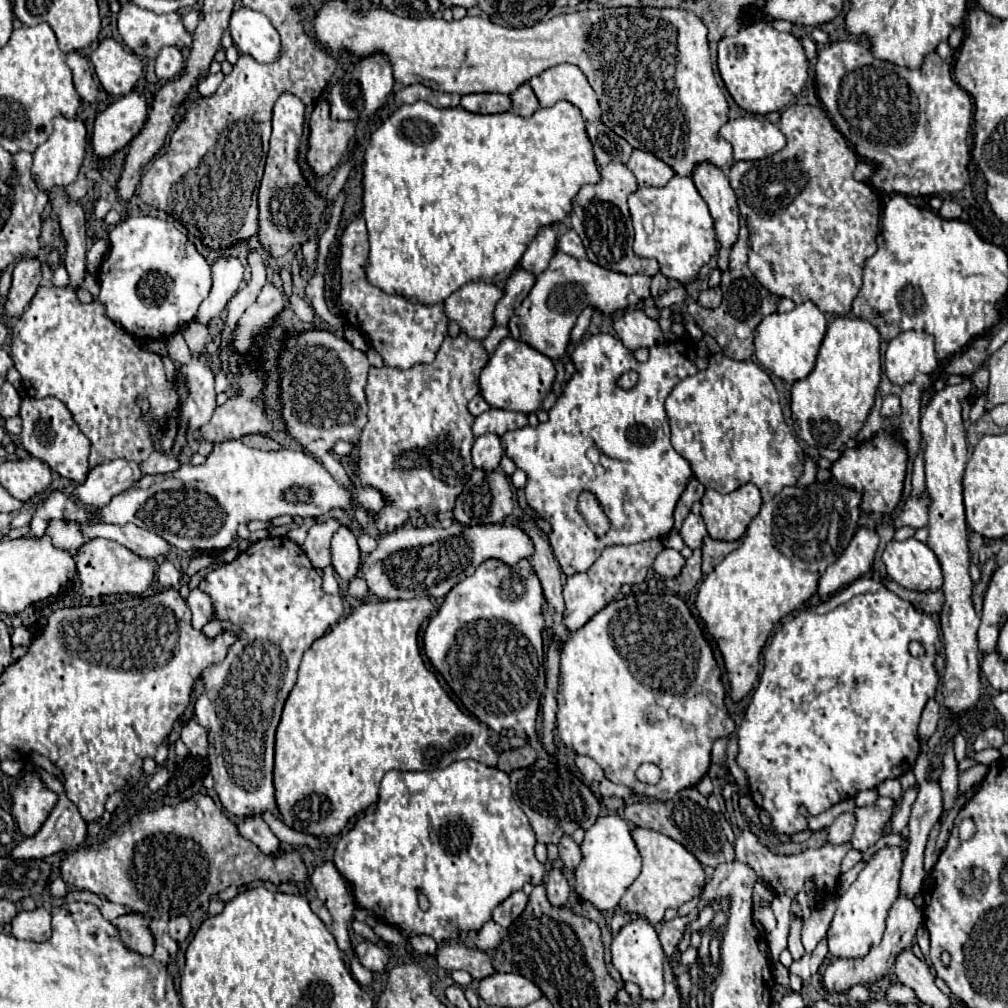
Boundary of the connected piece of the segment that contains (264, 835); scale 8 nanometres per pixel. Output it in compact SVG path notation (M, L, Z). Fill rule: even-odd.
M253 814L251 818L241 818L237 822L237 826L239 826L239 834L243 838L247 838L249 842L257 844L263 854L271 854L281 848L281 842L269 830L269 826L263 822L263 818L259 814Z

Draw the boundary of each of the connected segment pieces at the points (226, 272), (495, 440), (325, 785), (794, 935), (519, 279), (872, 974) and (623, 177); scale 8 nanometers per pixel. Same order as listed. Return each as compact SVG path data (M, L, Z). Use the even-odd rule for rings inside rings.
M221 254L217 262L211 266L213 270L213 288L209 296L201 302L195 320L203 326L207 326L213 318L217 318L227 302L235 296L235 292L241 286L243 280L243 264L237 256L231 254Z
M483 434L475 438L475 444L471 448L471 456L473 456L473 464L475 468L481 470L495 470L501 462L503 456L503 448L501 448L501 440L497 434Z
M427 596L423 598L411 598L411 600L369 600L363 602L355 612L351 612L347 618L335 622L335 626L329 628L327 634L317 638L309 650L303 654L303 662L299 668L299 678L297 684L293 686L291 694L287 696L287 702L283 706L281 722L277 726L275 734L275 802L277 810L281 814L281 820L303 834L311 834L317 838L331 838L341 834L341 830L347 826L347 822L373 802L377 802L379 794L379 782L385 772L389 770L439 770L447 768L449 764L465 758L473 758L485 766L495 766L497 764L497 754L489 746L489 728L481 724L477 718L467 716L459 710L459 706L449 698L449 694L441 688L437 682L435 674L429 672L423 664L417 634L421 622L431 614L433 604L429 602Z
M793 918L791 920L791 932L789 932L789 950L793 954L793 960L799 960L805 950L803 950L803 944L801 944L801 926L803 926L803 920L801 918Z
M517 268L515 274L511 274L511 278L507 278L503 288L503 298L495 306L495 326L507 326L509 320L505 320L505 306L507 308L511 306L511 310L519 308L519 304L529 294L533 284L535 284L535 276L521 268Z
M899 896L893 904L893 908L889 910L889 918L887 918L887 928L885 928L885 934L883 934L883 940L873 946L869 950L869 954L861 960L831 960L831 964L825 968L823 976L821 976L821 986L825 992L847 992L851 986L855 984L861 984L861 986L867 986L867 984L875 984L879 980L883 980L889 970L893 968L895 964L895 958L899 956L901 950L909 948L913 938L915 938L915 932L919 928L919 924L923 922L923 914L921 910L913 904L913 900L909 898L903 898Z
M609 162L601 168L601 182L587 184L573 200L571 226L581 236L587 250L587 258L603 268L611 268L623 274L647 274L653 276L659 270L659 262L651 258L639 258L633 252L633 224L627 208L627 198L637 190L633 172L621 162Z

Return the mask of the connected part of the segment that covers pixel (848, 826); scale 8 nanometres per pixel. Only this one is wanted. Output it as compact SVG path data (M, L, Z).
M841 814L831 826L829 826L829 836L827 842L829 844L845 844L851 840L855 828L855 816L853 814Z

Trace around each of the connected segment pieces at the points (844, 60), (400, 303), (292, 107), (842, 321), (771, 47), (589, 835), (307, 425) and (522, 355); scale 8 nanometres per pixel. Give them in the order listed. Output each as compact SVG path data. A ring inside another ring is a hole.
M843 40L843 42L835 42L835 44L829 44L827 48L823 48L817 56L817 68L815 68L815 82L817 82L817 90L819 90L819 100L823 104L823 108L827 110L827 114L831 116L833 124L837 126L837 130L849 140L849 144L853 146L853 150L867 162L873 164L873 176L871 176L871 184L881 190L881 192L899 192L899 194L929 194L929 196L941 196L945 192L957 192L961 190L967 180L969 180L969 172L967 172L967 164L969 164L969 144L967 144L967 138L969 138L969 128L971 128L971 96L959 88L959 84L953 80L953 74L951 74L951 64L947 60L941 60L939 54L929 54L925 58L925 64L917 70L911 70L911 68L899 68L891 62L879 62L879 60L873 60L871 52L869 52L869 42L867 40L857 40L857 42L849 42L849 40Z
M357 214L339 236L339 270L341 270L341 290L339 300L345 310L347 322L351 328L359 330L369 344L383 356L387 366L395 368L411 368L419 362L433 362L435 354L447 336L449 318L445 316L443 304L419 304L409 302L403 296L393 296L373 286L365 278L365 262L369 256L369 240L367 226L361 214Z
M283 92L273 106L273 132L267 154L265 174L259 188L259 242L271 252L273 258L283 256L291 246L305 244L319 226L325 210L325 198L317 196L301 176L297 166L297 148L303 134L305 106L299 98Z
M837 316L827 328L827 334L823 338L813 372L807 378L797 380L793 384L791 416L799 428L797 434L809 446L843 450L845 444L853 436L857 436L857 432L863 428L863 424L871 412L879 380L881 380L881 336L879 336L879 330L867 320L859 320L855 316Z
M755 22L735 36L719 42L719 74L743 110L751 114L769 114L785 108L805 86L809 76L809 60L801 40L793 34L775 30L769 22Z
M617 814L597 818L597 822L585 832L581 852L583 858L575 868L575 892L583 900L591 902L599 912L613 910L625 894L627 886L631 886L631 882L635 882L641 872L641 856L631 838L629 824Z
M311 330L303 332L299 336L291 336L287 340L285 352L281 356L281 400L283 400L283 420L287 424L287 430L291 438L305 446L307 452L311 452L315 458L321 458L323 464L331 460L329 452L333 450L335 442L359 442L361 430L367 424L367 396L365 396L365 384L371 364L367 362L365 352L355 350L345 338L337 338L335 334L327 330Z
M511 336L503 338L495 354L489 358L487 366L479 376L481 394L493 408L515 410L515 412L537 412L541 408L543 398L551 392L555 380L555 364L545 354L533 350L521 340L513 340Z

